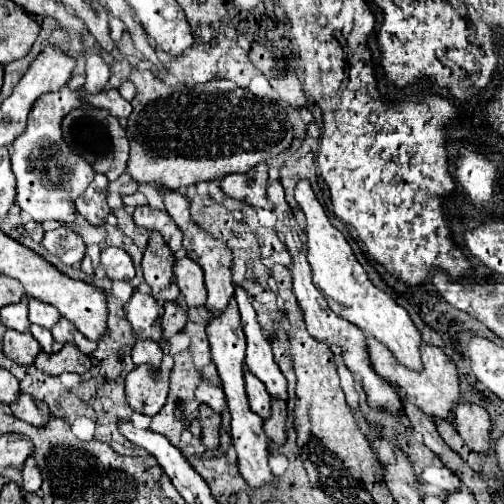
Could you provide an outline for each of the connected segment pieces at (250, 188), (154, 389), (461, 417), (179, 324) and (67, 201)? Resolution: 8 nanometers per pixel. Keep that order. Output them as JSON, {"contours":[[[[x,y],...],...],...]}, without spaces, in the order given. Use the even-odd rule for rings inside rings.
{"contours":[[[[258,163],[252,171],[244,175],[226,175],[222,179],[222,191],[238,201],[244,201],[252,207],[264,207],[272,209],[268,197],[266,197],[266,185],[268,185],[268,165]]],[[[162,345],[164,349],[164,361],[158,377],[150,377],[148,365],[138,365],[134,371],[126,377],[126,401],[128,405],[142,415],[156,415],[168,397],[168,385],[170,385],[170,369],[172,369],[172,357],[168,355],[168,345]]],[[[460,401],[454,411],[454,423],[460,437],[466,441],[466,445],[476,453],[488,453],[490,451],[490,417],[488,413],[474,405]]],[[[168,301],[164,305],[164,317],[162,317],[162,327],[164,327],[164,339],[170,339],[178,331],[184,329],[188,321],[186,309],[178,301]]],[[[68,85],[58,91],[44,93],[34,103],[24,133],[20,133],[12,143],[12,171],[18,181],[16,201],[20,209],[38,223],[72,223],[78,215],[74,201],[86,191],[86,185],[90,185],[96,175],[94,167],[88,165],[80,153],[74,153],[62,137],[62,117],[80,107],[92,109],[92,105],[80,97],[78,89],[70,89]]]]}

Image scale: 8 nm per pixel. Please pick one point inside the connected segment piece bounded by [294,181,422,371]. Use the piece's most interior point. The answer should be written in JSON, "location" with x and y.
{"location":[339,277]}

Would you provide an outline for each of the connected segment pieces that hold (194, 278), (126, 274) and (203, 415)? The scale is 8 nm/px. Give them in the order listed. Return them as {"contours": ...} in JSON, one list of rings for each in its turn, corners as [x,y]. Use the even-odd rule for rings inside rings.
{"contours":[[[[188,257],[174,263],[174,275],[188,307],[202,307],[206,303],[206,287],[202,281],[202,269]]],[[[106,247],[102,251],[102,269],[112,281],[130,281],[134,277],[134,263],[132,257],[118,247]]],[[[200,405],[200,423],[202,423],[202,445],[206,449],[216,449],[220,445],[220,427],[222,427],[222,417],[208,405]]]]}

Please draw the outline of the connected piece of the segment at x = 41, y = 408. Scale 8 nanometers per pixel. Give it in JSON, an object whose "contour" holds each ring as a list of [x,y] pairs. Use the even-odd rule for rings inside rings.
{"contour":[[[20,395],[18,401],[14,401],[14,403],[10,405],[10,409],[12,409],[12,415],[14,415],[16,419],[26,421],[26,423],[36,425],[36,427],[46,425],[48,419],[50,419],[50,409],[48,409],[48,405],[42,403],[42,401],[36,401],[36,399],[28,397],[28,395]]]}

